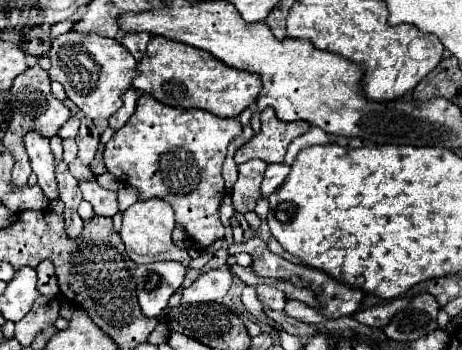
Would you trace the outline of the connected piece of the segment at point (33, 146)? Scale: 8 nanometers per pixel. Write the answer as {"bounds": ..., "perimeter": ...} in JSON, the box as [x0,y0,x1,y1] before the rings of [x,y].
{"bounds":[25,132,59,200],"perimeter":[[[27,132],[25,150],[31,158],[33,172],[39,178],[37,184],[45,192],[47,200],[59,200],[59,188],[55,180],[55,166],[53,166],[53,154],[49,148],[49,140],[43,136],[37,136],[37,132]]]}

